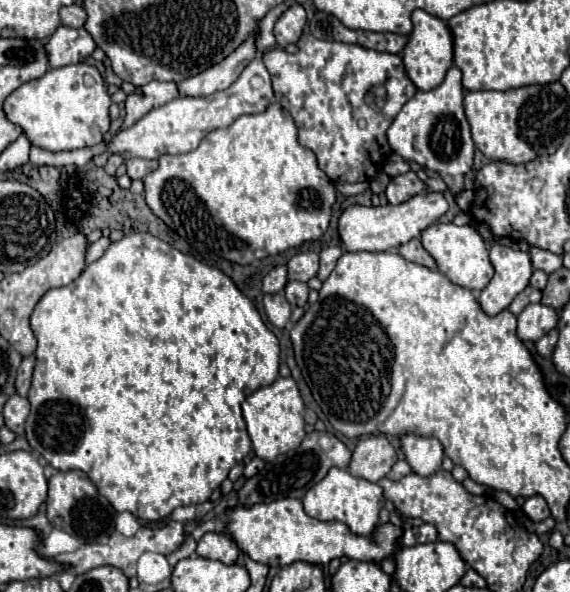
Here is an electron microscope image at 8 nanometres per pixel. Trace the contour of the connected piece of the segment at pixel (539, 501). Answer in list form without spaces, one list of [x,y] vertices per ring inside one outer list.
[[[534,495],[534,497],[528,497],[522,505],[522,511],[534,521],[544,521],[546,517],[550,517],[550,509],[548,509],[548,503],[542,495]]]

